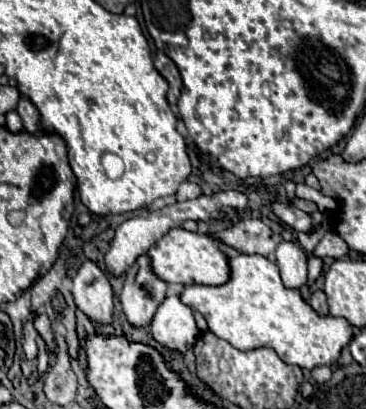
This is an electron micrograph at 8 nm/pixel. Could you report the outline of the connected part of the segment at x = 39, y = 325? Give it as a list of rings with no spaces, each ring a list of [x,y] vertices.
[[[44,312],[42,314],[36,314],[34,316],[34,328],[44,338],[48,354],[52,354],[54,348],[56,348],[56,342],[54,342],[54,330],[52,330],[52,322],[50,322],[48,314],[44,314]]]

